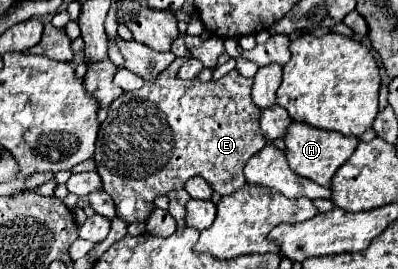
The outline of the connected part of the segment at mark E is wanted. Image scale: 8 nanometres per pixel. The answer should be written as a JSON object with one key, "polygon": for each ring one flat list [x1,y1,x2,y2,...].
{"polygon":[[189,49,185,57,177,57,165,71,157,75,155,81,145,81,139,91,121,93,115,103,109,105,107,119,99,127,95,163,97,173,103,181,103,189,111,195,117,217,127,223,145,223,155,211,155,197,167,195,167,191,183,189,185,183,199,175,203,177,219,195,231,195,245,185,245,163,251,155,265,147,265,137,259,129,261,111,251,99,251,79,243,77,237,69,227,73,217,81,203,83,199,79,183,81,177,77,183,61,191,57]]}

